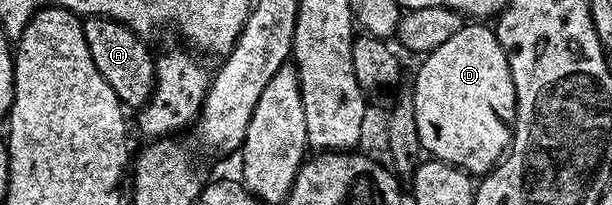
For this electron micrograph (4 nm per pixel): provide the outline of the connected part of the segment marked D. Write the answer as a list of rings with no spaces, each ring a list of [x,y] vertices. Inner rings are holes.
[[[480,21],[469,22],[458,33],[454,33],[454,37],[450,37],[450,41],[446,41],[443,45],[438,45],[438,49],[429,51],[427,55],[419,60],[420,68],[414,71],[415,85],[414,93],[414,114],[417,121],[418,137],[420,138],[421,148],[431,158],[440,160],[441,163],[449,163],[452,167],[458,167],[462,171],[467,171],[473,177],[483,177],[504,158],[507,149],[512,144],[512,128],[516,121],[516,90],[514,89],[514,81],[510,77],[510,69],[508,68],[508,58],[502,49],[502,45],[498,41],[495,30],[491,26],[485,25]]]

